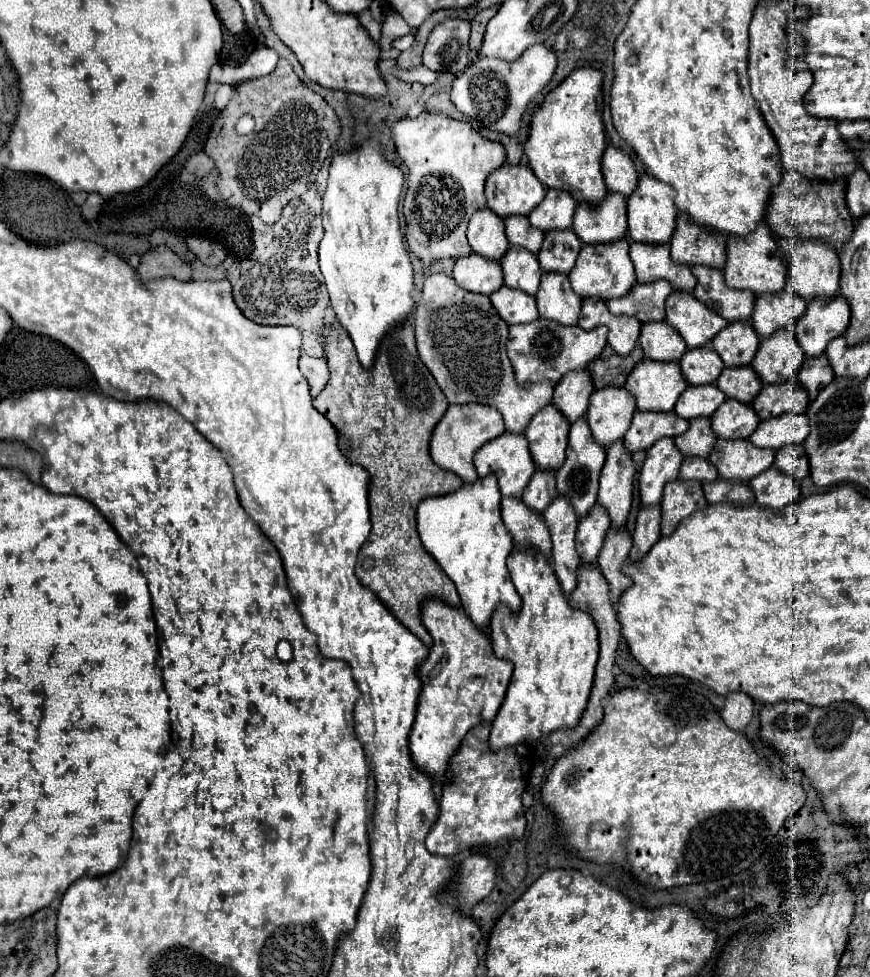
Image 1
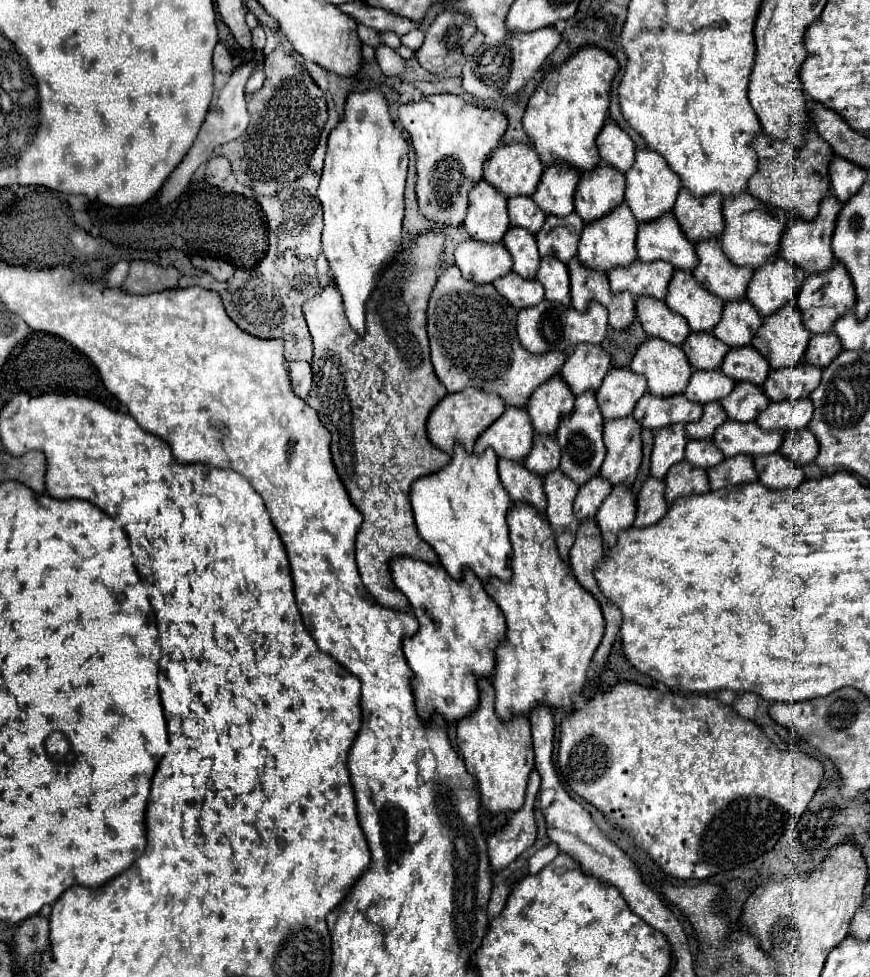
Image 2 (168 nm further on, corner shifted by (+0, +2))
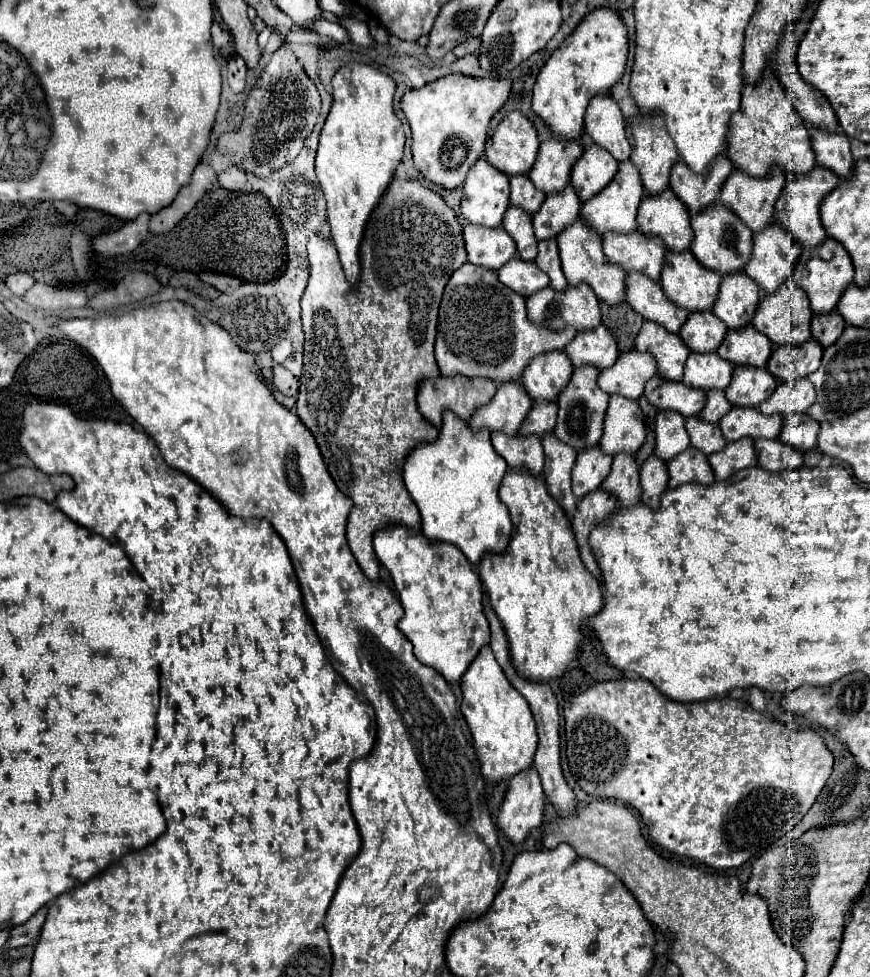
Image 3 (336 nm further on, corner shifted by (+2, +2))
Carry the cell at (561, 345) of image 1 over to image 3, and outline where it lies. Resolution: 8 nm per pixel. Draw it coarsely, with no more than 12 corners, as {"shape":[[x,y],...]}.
{"shape":[[587,283],[545,287],[527,299],[535,323],[555,331],[601,325]]}

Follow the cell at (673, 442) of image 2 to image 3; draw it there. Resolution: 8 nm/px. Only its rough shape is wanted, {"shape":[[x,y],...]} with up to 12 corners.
{"shape":[[657,413],[655,453],[663,461],[689,447],[685,417]]}

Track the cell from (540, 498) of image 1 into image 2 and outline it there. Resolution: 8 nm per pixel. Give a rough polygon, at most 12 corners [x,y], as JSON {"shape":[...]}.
{"shape":[[535,435],[525,467],[545,479],[559,469],[555,439]]}

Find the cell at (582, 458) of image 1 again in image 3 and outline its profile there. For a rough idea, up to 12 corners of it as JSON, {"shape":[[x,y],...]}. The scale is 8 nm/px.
{"shape":[[575,367],[555,435],[575,449],[603,435],[609,395],[597,367]]}

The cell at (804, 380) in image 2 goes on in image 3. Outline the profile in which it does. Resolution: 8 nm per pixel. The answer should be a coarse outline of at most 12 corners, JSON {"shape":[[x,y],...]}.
{"shape":[[815,339],[781,345],[767,369],[779,383],[807,377],[819,367]]}

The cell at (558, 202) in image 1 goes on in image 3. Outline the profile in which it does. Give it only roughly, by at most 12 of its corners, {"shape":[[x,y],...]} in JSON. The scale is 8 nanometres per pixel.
{"shape":[[581,139],[541,141],[531,181],[547,195],[569,183]]}

